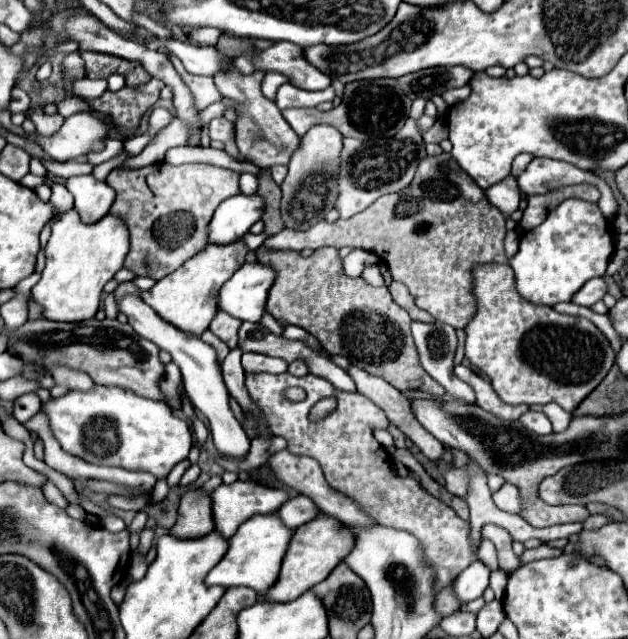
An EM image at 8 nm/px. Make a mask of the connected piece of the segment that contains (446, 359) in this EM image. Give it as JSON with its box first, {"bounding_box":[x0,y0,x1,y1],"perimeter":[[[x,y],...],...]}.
{"bounding_box":[411,320,475,404],"perimeter":[[[435,320],[435,322],[429,322],[429,324],[427,322],[413,322],[411,332],[413,332],[413,338],[415,338],[415,346],[419,350],[419,362],[425,368],[425,372],[445,388],[445,394],[453,402],[465,402],[465,404],[473,402],[475,404],[475,392],[471,390],[471,386],[467,386],[459,378],[455,378],[455,372],[453,372],[453,360],[455,360],[455,350],[457,350],[455,328]]]}

